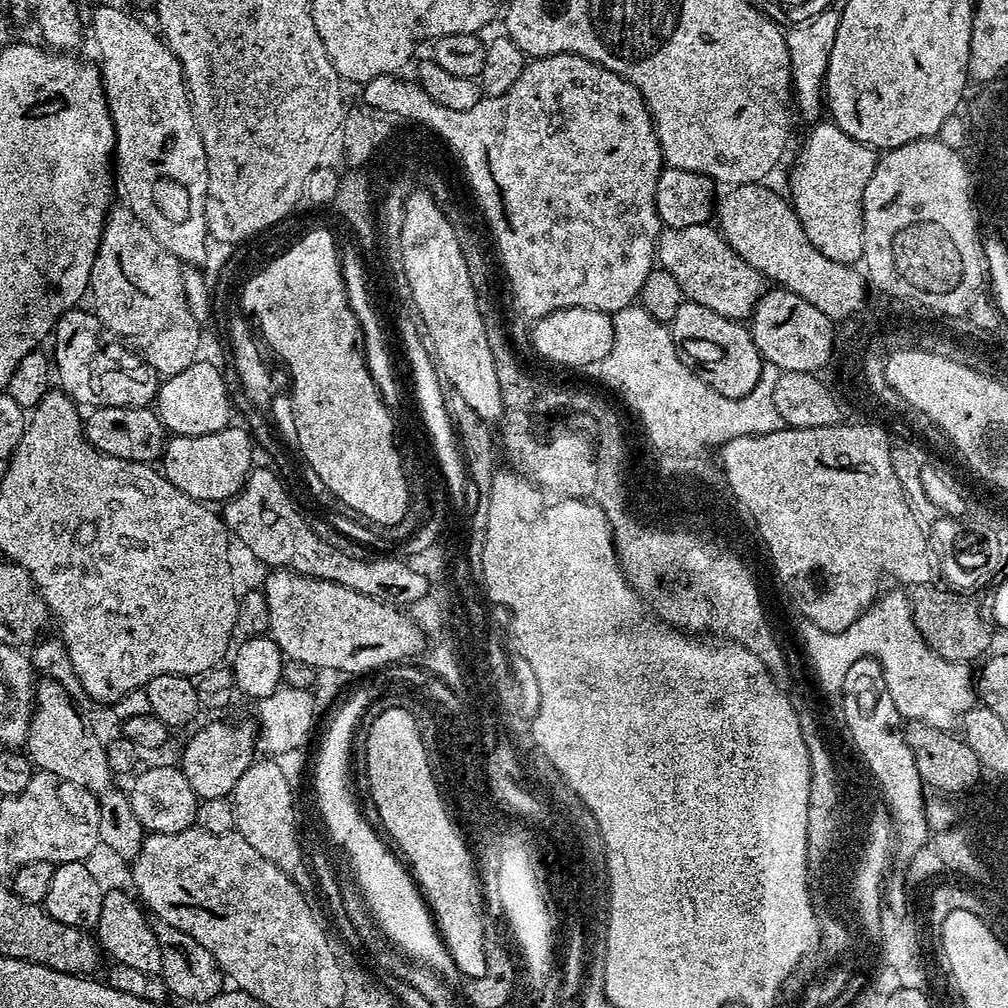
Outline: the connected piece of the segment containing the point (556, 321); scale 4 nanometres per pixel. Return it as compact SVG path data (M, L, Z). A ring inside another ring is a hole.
M567 308L566 310L554 310L546 314L542 319L531 325L532 344L536 352L544 360L552 364L565 364L568 368L584 368L587 364L599 365L600 361L610 354L610 346L614 346L614 326L612 316L598 310L586 310L585 308Z

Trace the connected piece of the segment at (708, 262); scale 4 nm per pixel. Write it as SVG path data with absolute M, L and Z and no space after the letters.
M711 223L695 224L685 228L664 228L659 240L656 241L656 255L659 267L671 274L674 282L678 282L680 295L685 301L706 306L706 310L714 310L714 314L722 314L731 320L747 321L766 291L765 277L735 252Z

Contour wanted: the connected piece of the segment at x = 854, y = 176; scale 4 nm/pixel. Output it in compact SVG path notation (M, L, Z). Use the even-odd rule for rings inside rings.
M816 122L811 125L808 137L796 156L796 165L792 168L792 196L790 203L796 217L800 219L806 238L826 258L834 262L855 265L864 255L862 250L862 222L864 207L862 194L866 190L866 182L870 182L870 174L874 174L878 159L877 149L850 138L837 124Z

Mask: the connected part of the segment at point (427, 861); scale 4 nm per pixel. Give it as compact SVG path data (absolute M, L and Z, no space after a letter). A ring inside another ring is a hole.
M390 708L367 726L367 738L364 756L368 759L368 788L372 791L372 800L380 815L379 823L390 830L392 837L404 844L408 856L412 856L416 881L422 888L428 888L428 908L444 944L461 975L477 982L482 974L486 974L482 959L484 952L480 952L480 892L476 892L476 880L472 880L474 869L468 868L468 852L464 852L460 836L452 832L452 824L448 824L448 816L444 816L444 808L440 808L440 800L436 800L436 788L432 788L432 780L428 780L428 768L424 768L424 752L420 752L416 728L412 728L412 720L408 720L404 712Z

